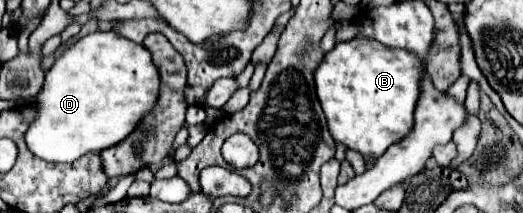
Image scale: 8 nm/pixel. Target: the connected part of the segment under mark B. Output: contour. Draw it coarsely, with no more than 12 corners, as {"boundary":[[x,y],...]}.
{"boundary":[[336,43],[314,73],[334,141],[370,167],[408,135],[412,51]]}

